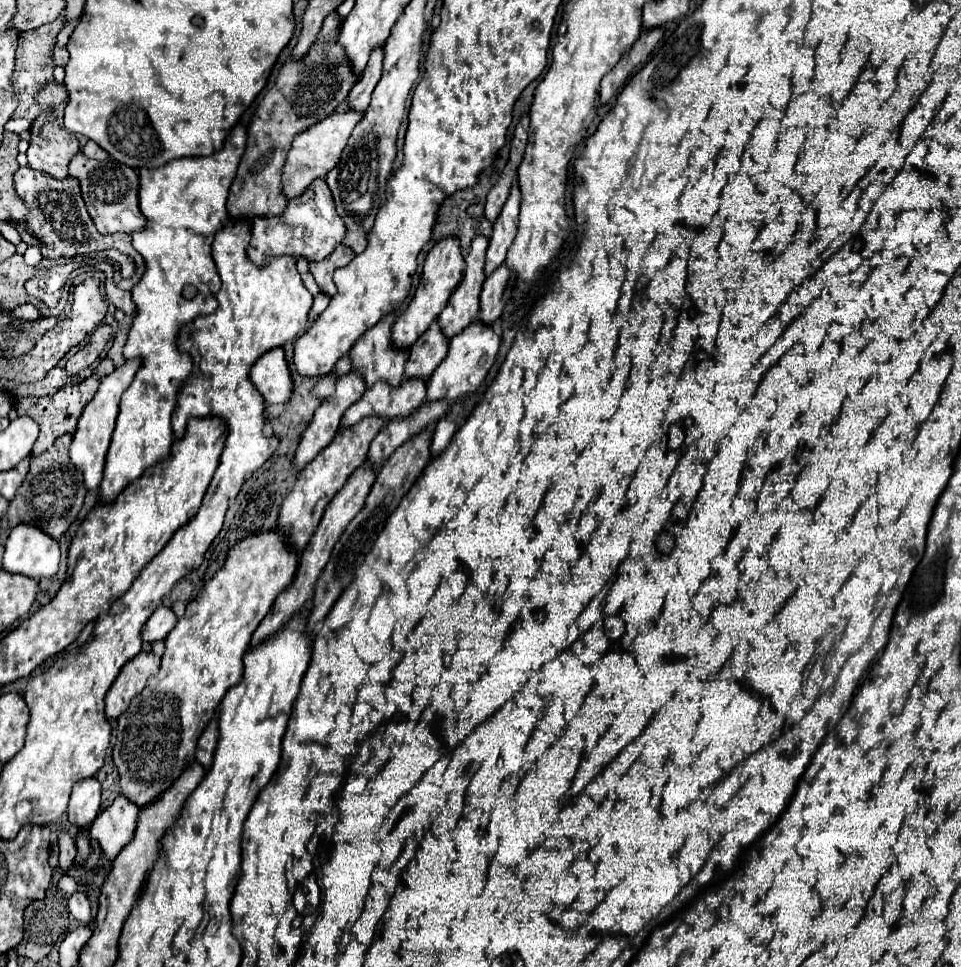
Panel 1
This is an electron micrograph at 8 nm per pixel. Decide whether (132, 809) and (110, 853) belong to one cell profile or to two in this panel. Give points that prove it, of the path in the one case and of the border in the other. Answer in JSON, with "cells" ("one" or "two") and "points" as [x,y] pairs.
{"cells":"one","points":[[121,831]]}

